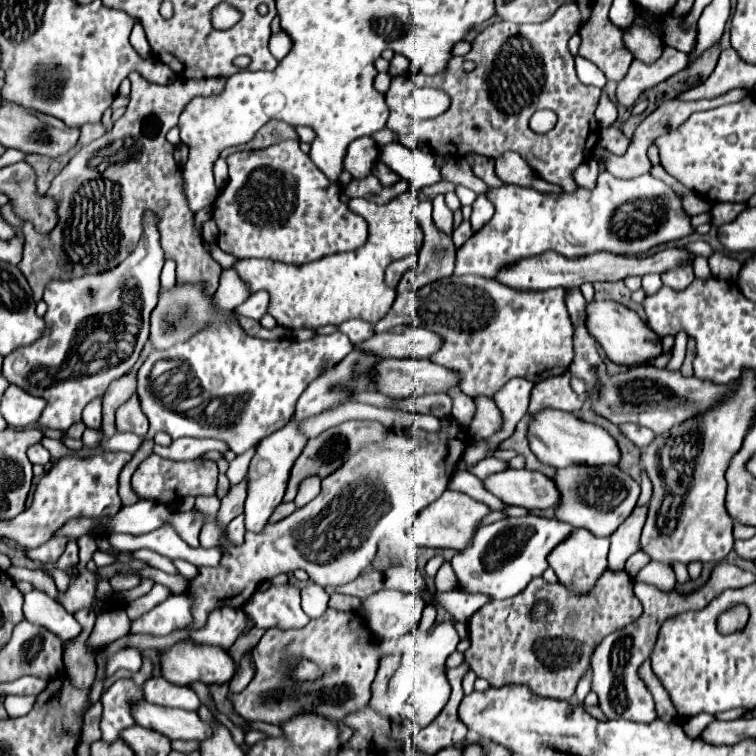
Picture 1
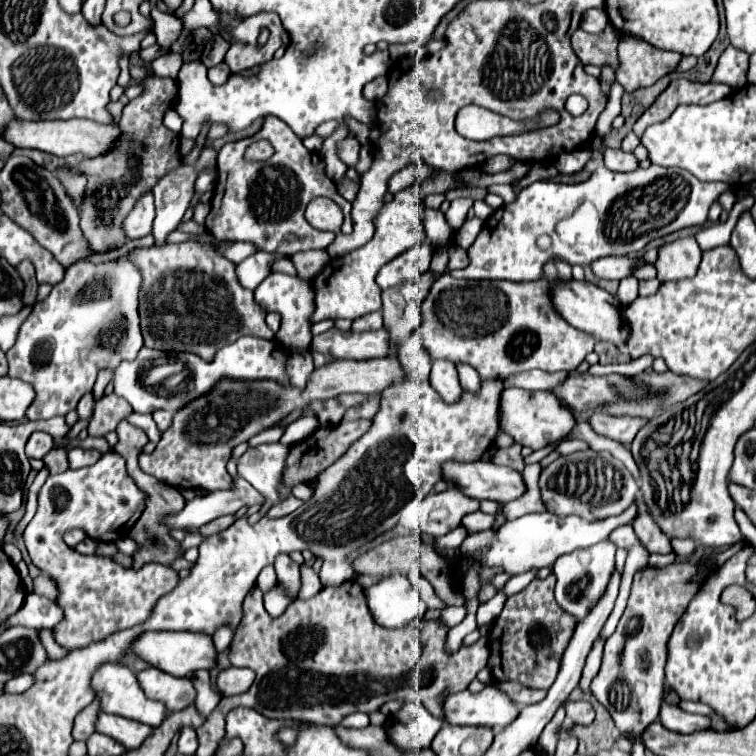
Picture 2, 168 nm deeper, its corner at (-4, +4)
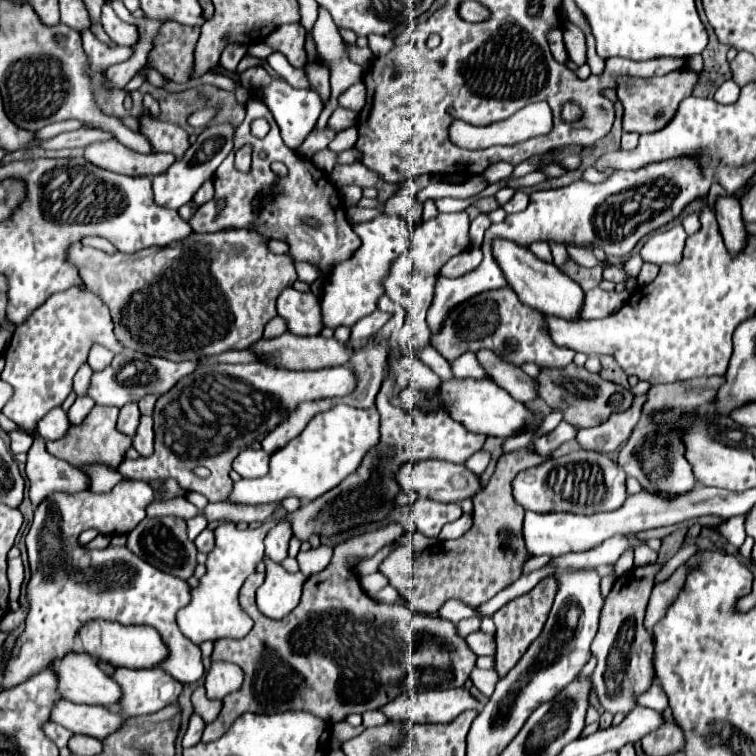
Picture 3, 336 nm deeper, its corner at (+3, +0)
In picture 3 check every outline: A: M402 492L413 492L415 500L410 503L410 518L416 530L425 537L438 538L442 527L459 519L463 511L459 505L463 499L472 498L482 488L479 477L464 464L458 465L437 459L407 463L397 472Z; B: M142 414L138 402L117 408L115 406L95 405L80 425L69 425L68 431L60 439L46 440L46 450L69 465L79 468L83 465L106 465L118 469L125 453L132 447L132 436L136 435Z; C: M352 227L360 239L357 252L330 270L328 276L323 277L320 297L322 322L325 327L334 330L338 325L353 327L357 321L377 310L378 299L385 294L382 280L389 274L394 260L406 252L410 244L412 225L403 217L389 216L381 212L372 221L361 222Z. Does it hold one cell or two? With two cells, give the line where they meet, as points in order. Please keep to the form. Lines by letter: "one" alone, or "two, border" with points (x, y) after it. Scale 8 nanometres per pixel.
A: two, border (416, 497), (421, 496), (440, 502), (456, 502), (458, 504)
B: two, border (120, 408), (116, 427), (122, 433), (131, 436)
C: one

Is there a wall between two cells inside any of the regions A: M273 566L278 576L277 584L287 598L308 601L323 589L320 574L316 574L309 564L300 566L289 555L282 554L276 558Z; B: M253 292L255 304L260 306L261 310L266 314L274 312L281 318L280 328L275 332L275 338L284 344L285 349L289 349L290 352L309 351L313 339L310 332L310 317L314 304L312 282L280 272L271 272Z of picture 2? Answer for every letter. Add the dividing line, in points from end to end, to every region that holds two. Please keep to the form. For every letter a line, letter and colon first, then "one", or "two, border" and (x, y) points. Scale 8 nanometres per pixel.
A: two, border (301, 566), (299, 569), (300, 587), (297, 594), (298, 597)
B: one

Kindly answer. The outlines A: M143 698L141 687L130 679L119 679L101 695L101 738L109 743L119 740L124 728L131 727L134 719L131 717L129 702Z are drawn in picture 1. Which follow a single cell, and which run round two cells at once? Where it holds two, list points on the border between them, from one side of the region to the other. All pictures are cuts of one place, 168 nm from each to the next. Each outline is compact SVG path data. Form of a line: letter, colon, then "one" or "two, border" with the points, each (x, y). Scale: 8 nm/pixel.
A: one

